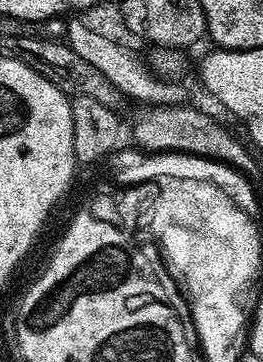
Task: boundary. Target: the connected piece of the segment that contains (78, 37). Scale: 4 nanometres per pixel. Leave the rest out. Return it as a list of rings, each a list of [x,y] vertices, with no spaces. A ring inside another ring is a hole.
[[[73,17],[67,25],[65,41],[79,57],[88,61],[93,68],[100,70],[105,77],[109,78],[112,88],[129,98],[145,104],[145,107],[170,107],[180,106],[188,102],[188,91],[185,86],[177,83],[161,81],[154,72],[144,65],[125,47],[113,41],[109,36],[99,33],[89,27],[81,17]]]

